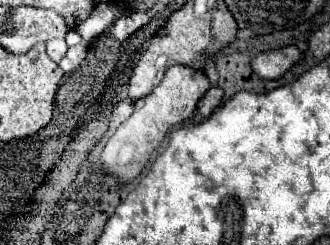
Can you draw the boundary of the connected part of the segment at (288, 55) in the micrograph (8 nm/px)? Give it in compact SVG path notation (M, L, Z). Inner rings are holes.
M284 46L278 50L260 52L252 60L252 70L266 80L276 80L282 74L286 74L298 60L302 58L302 52L296 46Z

